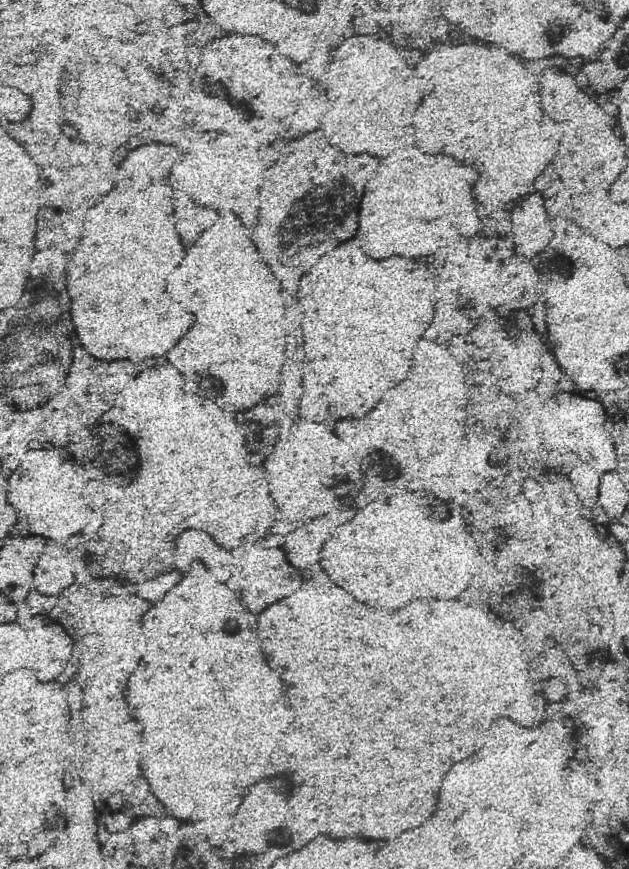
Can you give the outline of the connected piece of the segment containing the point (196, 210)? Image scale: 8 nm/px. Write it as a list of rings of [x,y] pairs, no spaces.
[[[174,194],[174,216],[176,216],[176,234],[182,242],[182,248],[188,252],[192,244],[212,226],[212,222],[220,216],[214,208],[204,208],[190,202],[184,194]]]

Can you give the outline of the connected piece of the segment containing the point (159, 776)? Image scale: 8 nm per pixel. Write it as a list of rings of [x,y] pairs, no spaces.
[[[192,562],[184,578],[148,610],[142,632],[148,650],[132,674],[126,694],[134,718],[144,728],[142,774],[160,804],[176,818],[214,818],[232,798],[246,794],[262,778],[280,734],[294,720],[288,686],[266,668],[238,598],[224,584],[214,582],[200,562]]]

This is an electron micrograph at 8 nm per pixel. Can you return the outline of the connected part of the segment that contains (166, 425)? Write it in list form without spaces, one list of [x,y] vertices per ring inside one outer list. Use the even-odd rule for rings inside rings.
[[[154,366],[144,370],[142,374],[138,374],[134,380],[130,380],[120,398],[116,400],[116,406],[102,416],[100,420],[92,422],[82,438],[80,444],[80,452],[82,452],[82,468],[88,476],[90,482],[96,482],[102,490],[102,494],[108,500],[108,506],[104,510],[104,524],[100,528],[100,532],[96,536],[86,536],[82,532],[72,534],[66,542],[68,546],[68,554],[76,564],[76,584],[78,586],[88,586],[90,580],[94,578],[110,578],[110,580],[118,580],[118,582],[132,582],[132,584],[142,584],[148,580],[156,580],[160,574],[172,572],[176,568],[176,540],[180,536],[180,532],[190,530],[190,528],[198,528],[202,532],[206,532],[208,536],[212,536],[212,540],[228,550],[234,548],[252,548],[254,542],[268,532],[272,520],[276,518],[276,504],[270,496],[268,490],[268,480],[266,480],[266,460],[268,456],[272,456],[272,448],[278,442],[278,424],[276,424],[276,416],[270,408],[266,408],[264,404],[256,404],[250,410],[244,412],[224,412],[216,402],[212,400],[204,400],[204,398],[196,398],[192,394],[182,392],[182,376],[180,372],[176,372],[172,366]]]

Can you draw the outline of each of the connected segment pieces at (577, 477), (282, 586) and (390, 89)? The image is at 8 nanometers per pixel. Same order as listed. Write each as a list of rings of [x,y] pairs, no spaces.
[[[572,462],[572,476],[570,476],[574,490],[584,506],[598,504],[600,498],[600,476],[590,472],[584,464]]]
[[[252,548],[246,558],[242,560],[242,568],[244,568],[244,580],[242,580],[242,598],[248,606],[248,610],[254,616],[260,616],[266,608],[270,608],[272,604],[286,600],[288,596],[292,596],[294,592],[298,592],[302,588],[302,576],[296,568],[292,568],[286,560],[286,554],[282,550],[256,550]]]
[[[350,36],[334,54],[322,88],[330,98],[330,112],[322,122],[322,136],[342,152],[368,152],[378,158],[390,156],[388,144],[394,128],[412,128],[422,94],[412,82],[414,70],[402,52],[372,36]]]

